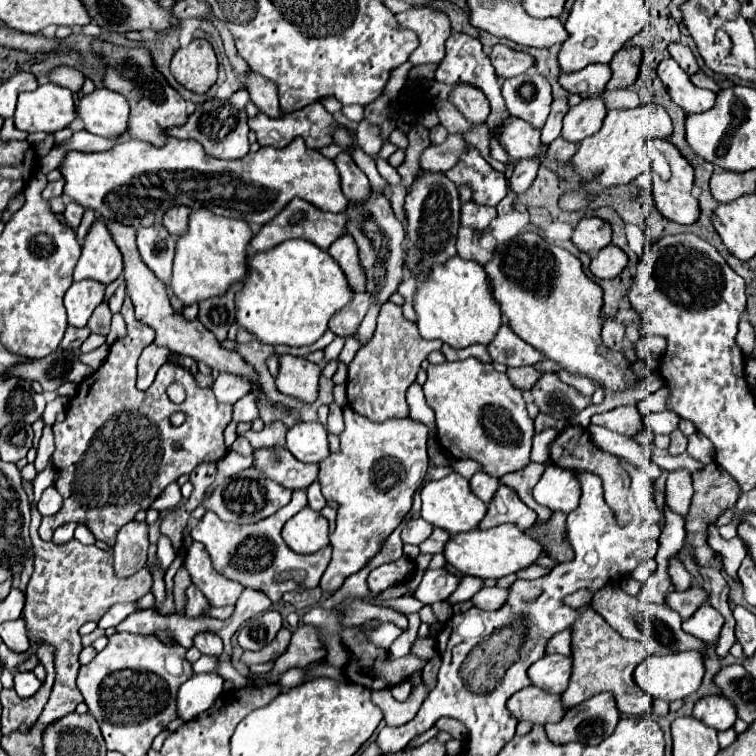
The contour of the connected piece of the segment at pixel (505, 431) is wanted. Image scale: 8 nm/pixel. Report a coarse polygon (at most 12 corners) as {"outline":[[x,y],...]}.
{"outline":[[479,358],[429,364],[441,446],[495,478],[529,462],[523,392]]}

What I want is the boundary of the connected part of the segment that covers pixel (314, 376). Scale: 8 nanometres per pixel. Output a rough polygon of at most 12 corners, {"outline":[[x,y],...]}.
{"outline":[[283,354],[277,388],[305,402],[317,400],[321,368]]}

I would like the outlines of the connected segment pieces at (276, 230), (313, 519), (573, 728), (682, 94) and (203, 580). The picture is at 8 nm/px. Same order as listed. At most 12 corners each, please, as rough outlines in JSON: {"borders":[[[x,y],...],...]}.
{"borders":[[[293,198],[251,238],[255,252],[303,238],[327,250],[345,214]],[[307,506],[287,520],[283,540],[297,554],[329,544],[329,524]],[[601,692],[565,712],[545,732],[553,744],[599,744],[619,710]],[[667,58],[657,68],[671,100],[687,114],[713,108],[715,92],[699,88]],[[203,544],[189,546],[185,568],[211,606],[233,606],[243,584],[215,572]]]}

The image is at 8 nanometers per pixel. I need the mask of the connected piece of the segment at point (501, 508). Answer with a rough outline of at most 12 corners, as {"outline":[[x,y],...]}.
{"outline":[[499,486],[479,528],[517,524],[527,530],[537,520],[513,488]]}

